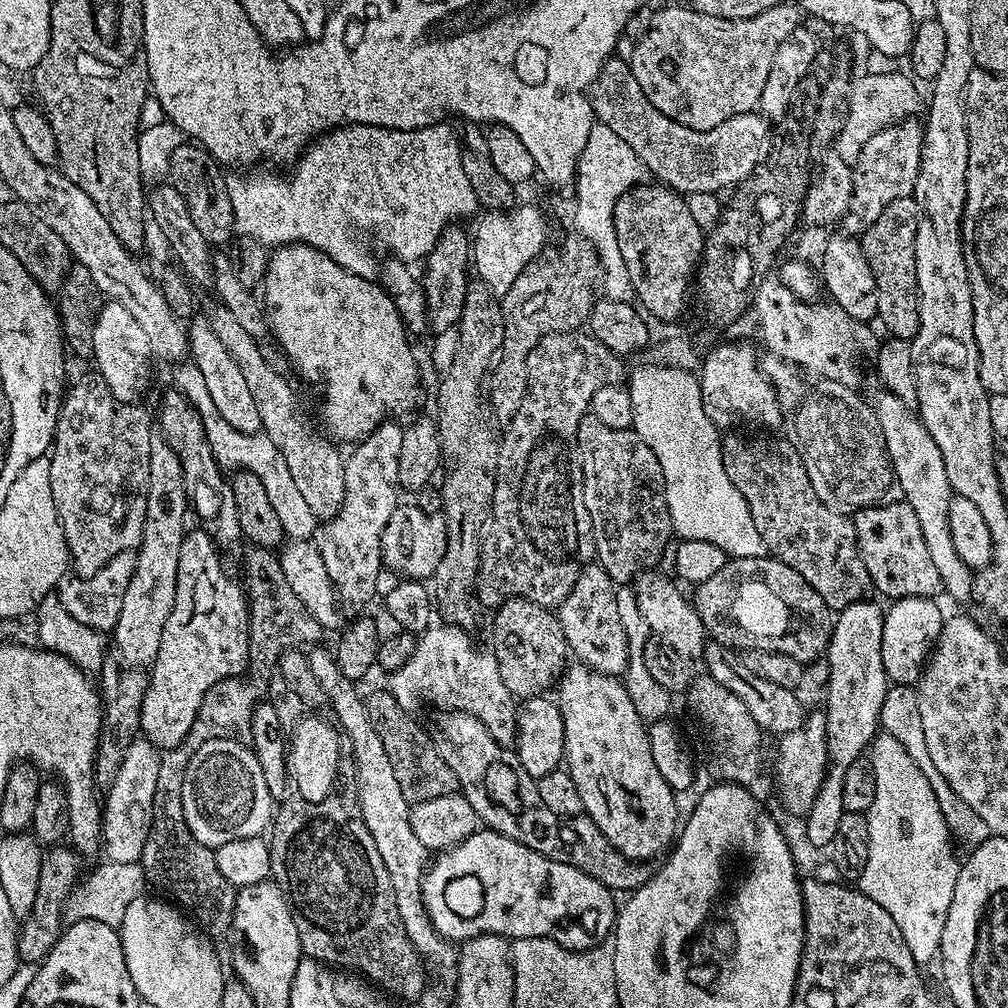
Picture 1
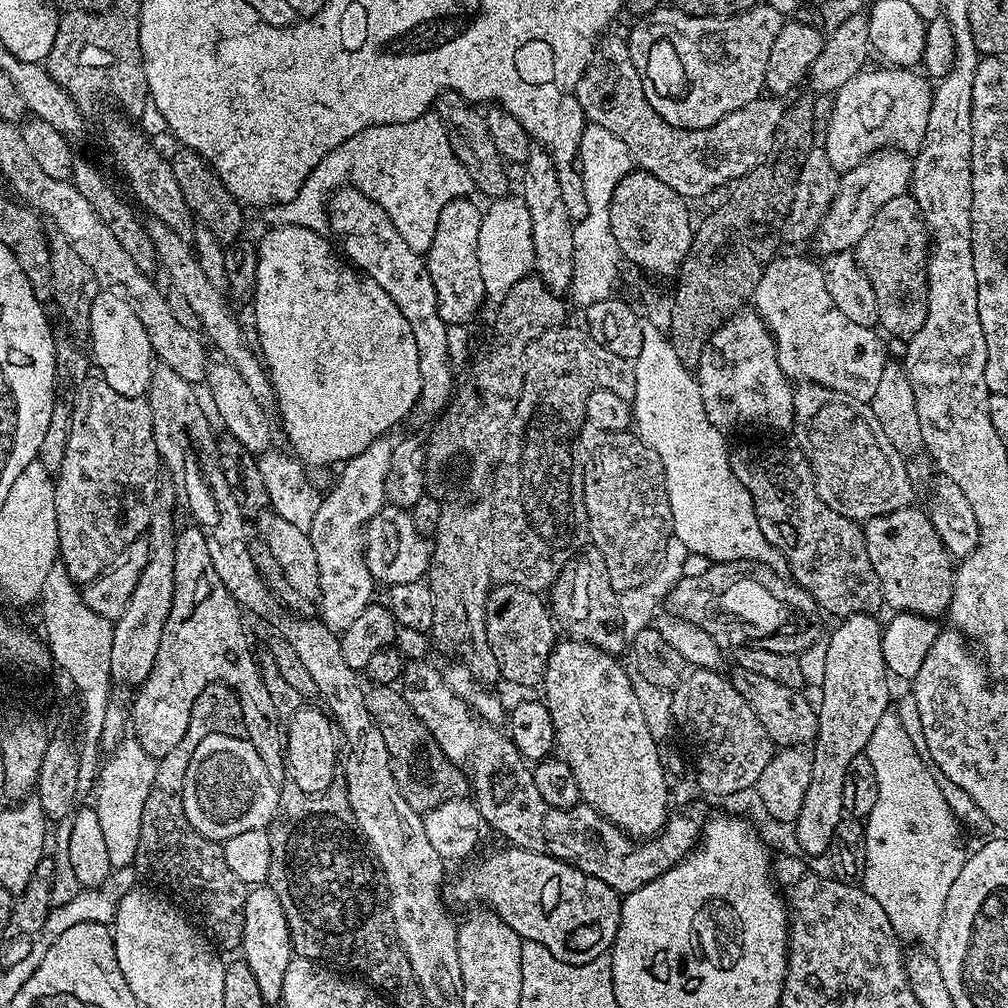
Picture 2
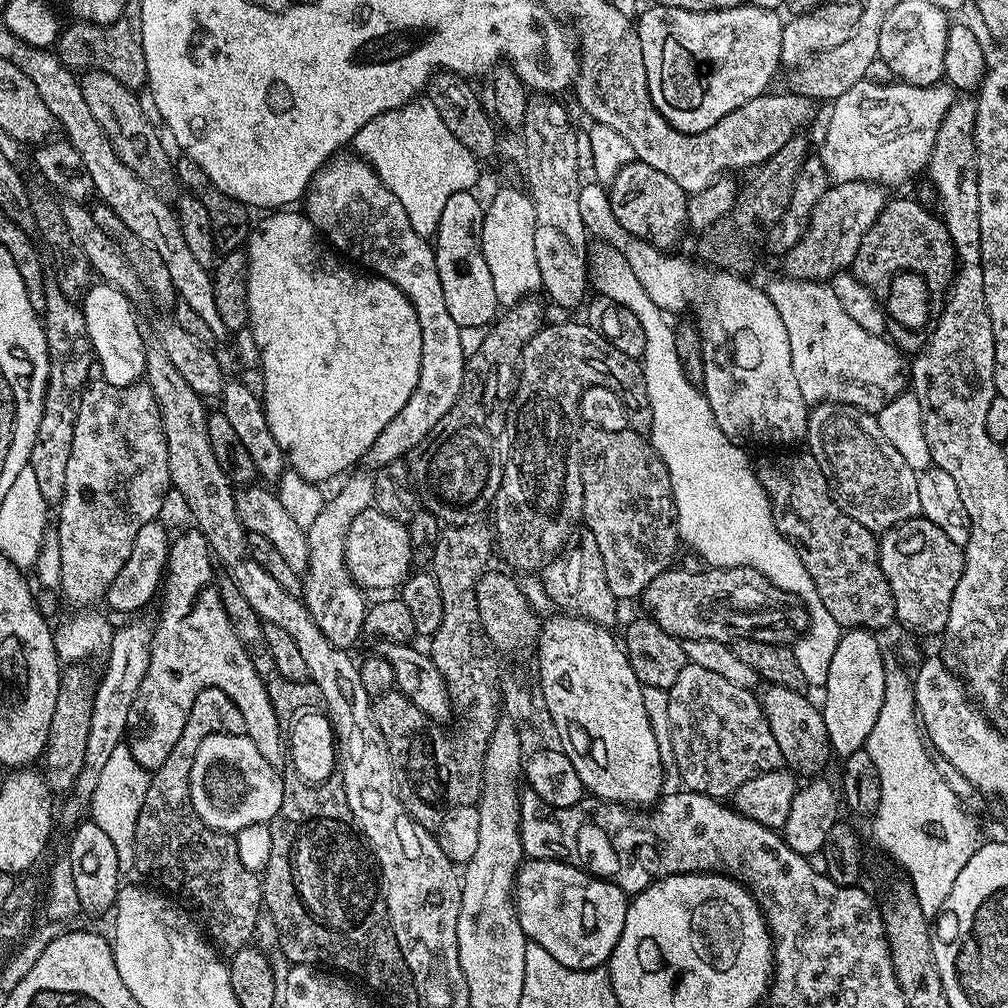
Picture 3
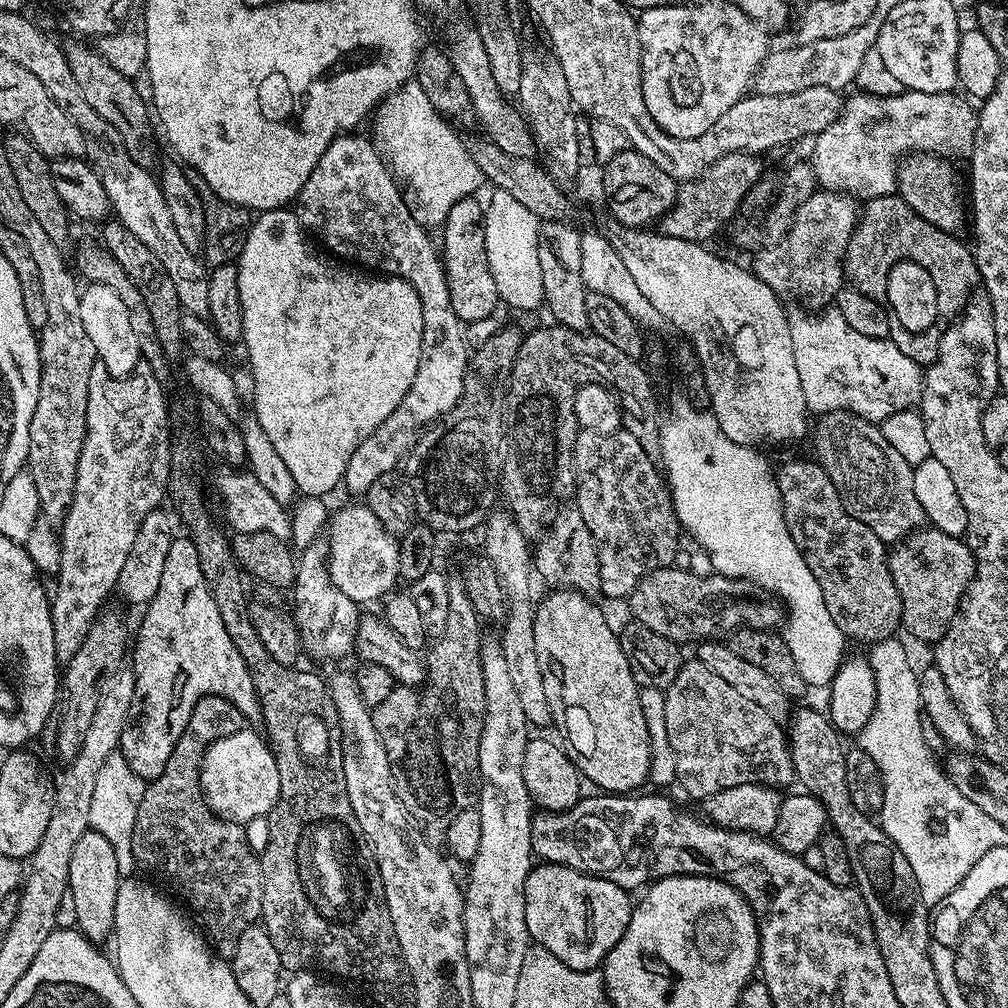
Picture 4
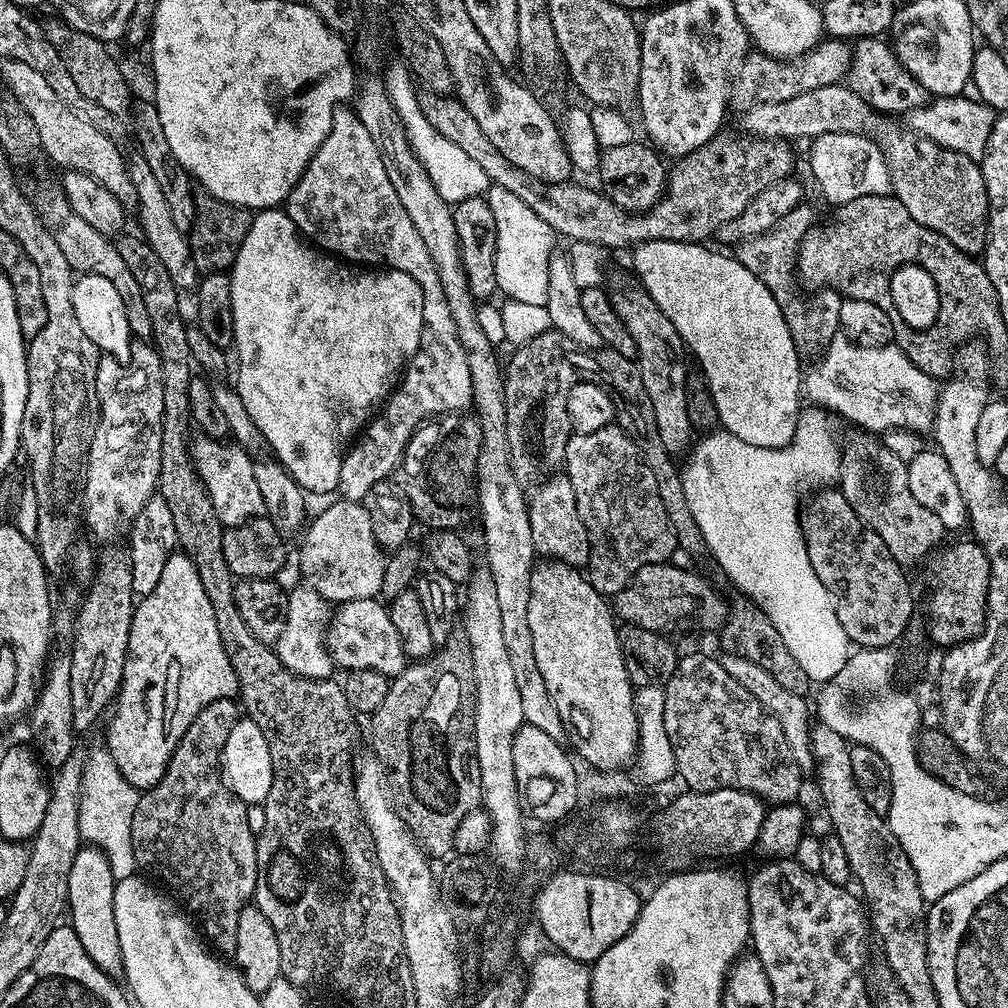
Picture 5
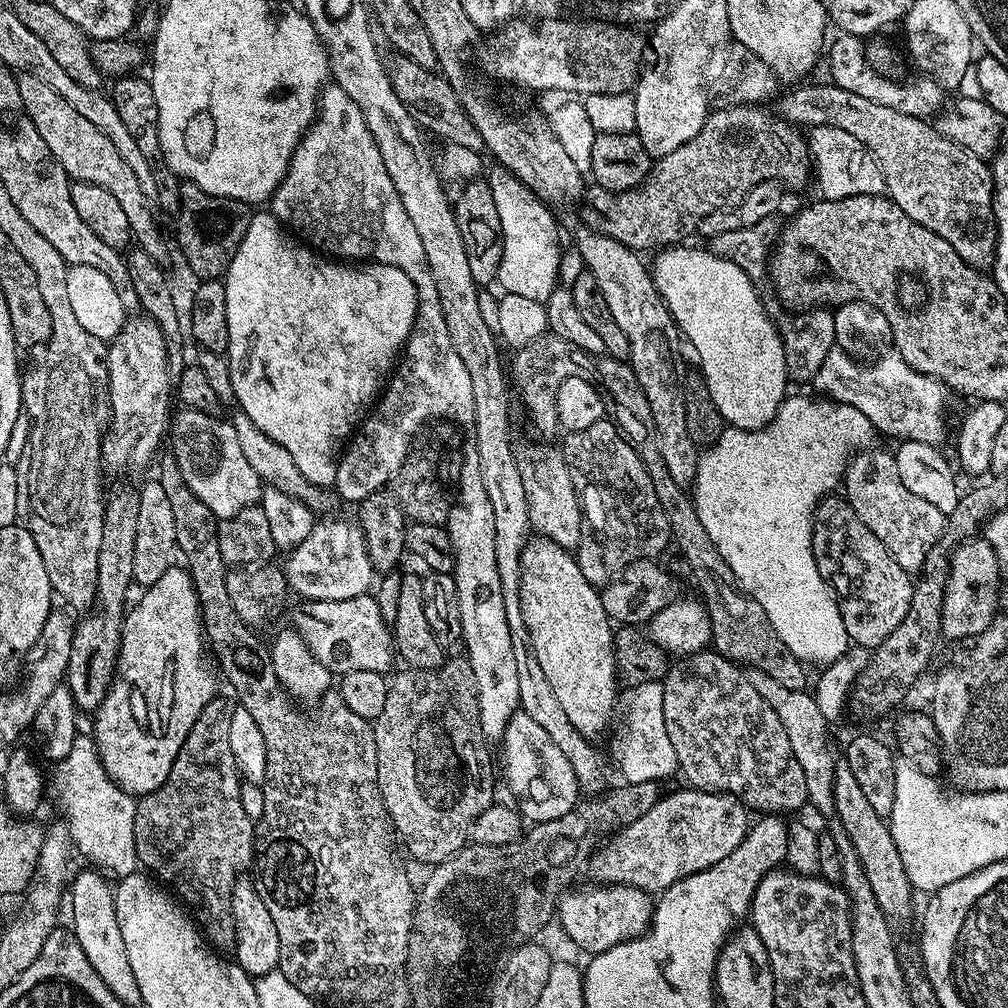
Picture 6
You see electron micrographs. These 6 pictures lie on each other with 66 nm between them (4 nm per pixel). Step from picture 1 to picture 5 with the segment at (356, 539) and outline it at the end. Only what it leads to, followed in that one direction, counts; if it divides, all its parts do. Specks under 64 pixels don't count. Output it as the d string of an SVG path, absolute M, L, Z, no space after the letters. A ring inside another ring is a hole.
M311 586L303 587L288 592L286 630L274 645L274 651L282 666L286 666L294 674L311 680L326 680L333 675L332 668L334 669L332 653L328 650L328 630L334 612L321 592Z

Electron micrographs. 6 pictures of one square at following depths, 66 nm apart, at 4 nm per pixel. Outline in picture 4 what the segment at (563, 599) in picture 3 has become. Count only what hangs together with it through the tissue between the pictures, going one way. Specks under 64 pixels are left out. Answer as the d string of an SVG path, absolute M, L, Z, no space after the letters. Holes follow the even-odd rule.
M575 506L561 507L552 518L546 531L539 537L534 548L534 572L556 590L571 590L585 594L600 592L600 567L598 550L580 509Z

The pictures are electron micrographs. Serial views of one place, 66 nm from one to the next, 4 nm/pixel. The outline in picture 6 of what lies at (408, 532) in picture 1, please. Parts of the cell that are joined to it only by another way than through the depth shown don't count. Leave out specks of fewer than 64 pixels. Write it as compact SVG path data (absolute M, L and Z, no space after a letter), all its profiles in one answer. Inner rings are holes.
M355 519L323 520L312 527L310 538L291 549L284 575L293 593L305 596L305 601L345 600L363 596L373 587L374 569L366 546L364 530Z

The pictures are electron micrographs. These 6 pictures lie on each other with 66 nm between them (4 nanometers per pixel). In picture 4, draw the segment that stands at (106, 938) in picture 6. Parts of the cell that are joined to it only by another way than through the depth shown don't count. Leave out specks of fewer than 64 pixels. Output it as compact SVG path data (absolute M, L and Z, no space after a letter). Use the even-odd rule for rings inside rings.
M89 830L82 834L70 858L67 895L70 897L70 908L72 904L72 912L76 915L75 927L97 946L103 945L103 940L113 935L114 906L118 902L121 879L114 846L110 846L107 838L102 838L102 834L97 832Z

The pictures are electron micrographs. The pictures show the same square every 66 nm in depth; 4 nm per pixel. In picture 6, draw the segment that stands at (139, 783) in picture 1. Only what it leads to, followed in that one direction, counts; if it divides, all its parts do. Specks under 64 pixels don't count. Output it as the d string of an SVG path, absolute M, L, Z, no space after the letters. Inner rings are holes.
M77 735L74 746L70 746L70 754L55 765L56 773L50 776L50 788L56 791L56 800L64 811L63 819L72 835L72 846L89 860L89 865L111 874L113 877L130 876L137 871L136 843L134 842L134 814L137 797L130 792L123 792L106 774L100 761L100 753L96 750L96 741L91 735Z

